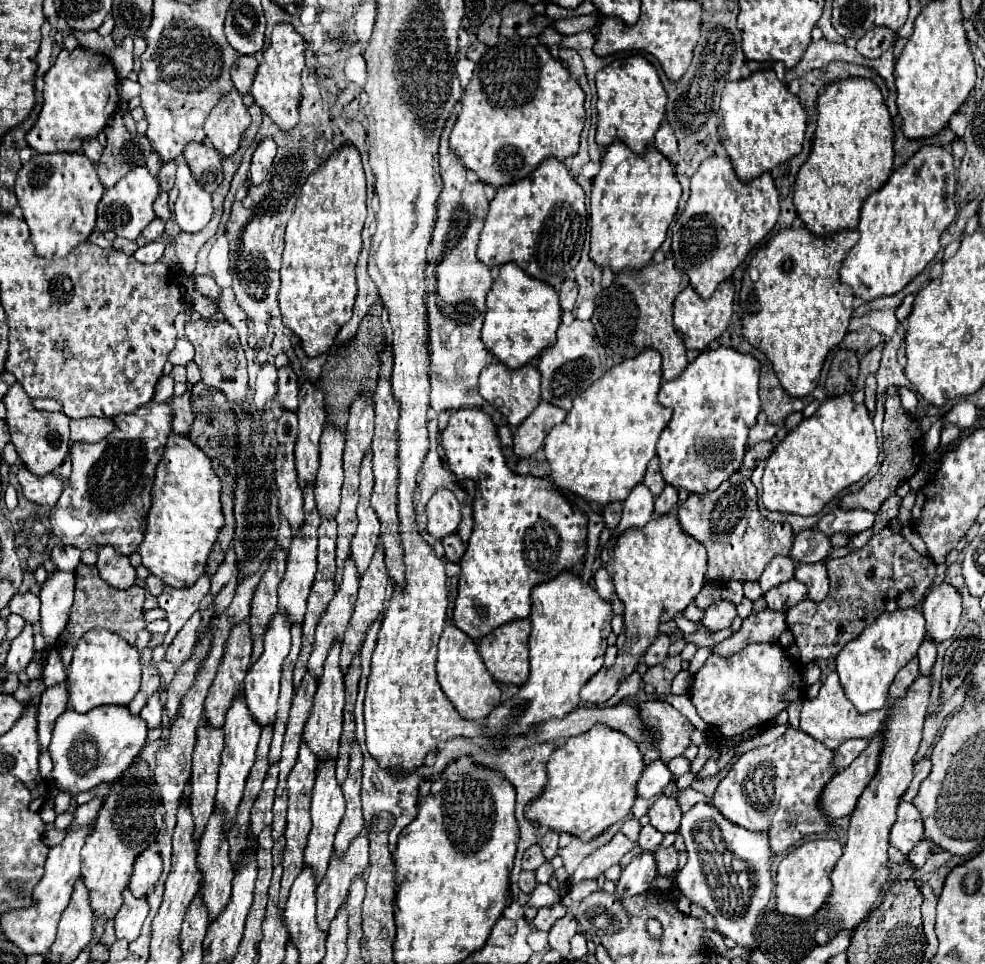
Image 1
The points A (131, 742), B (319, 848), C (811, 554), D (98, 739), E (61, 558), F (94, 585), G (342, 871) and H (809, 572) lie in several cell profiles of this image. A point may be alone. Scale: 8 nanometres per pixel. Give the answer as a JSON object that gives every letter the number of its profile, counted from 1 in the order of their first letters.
{"A":1,"B":2,"C":3,"D":1,"E":4,"F":5,"G":6,"H":7}

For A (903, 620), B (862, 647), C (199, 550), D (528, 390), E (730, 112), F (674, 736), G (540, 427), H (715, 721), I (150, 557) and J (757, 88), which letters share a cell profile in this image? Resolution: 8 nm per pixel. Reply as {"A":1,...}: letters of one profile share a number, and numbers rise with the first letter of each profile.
{"A":1,"B":1,"C":2,"D":3,"E":4,"F":5,"G":6,"H":7,"I":2,"J":4}

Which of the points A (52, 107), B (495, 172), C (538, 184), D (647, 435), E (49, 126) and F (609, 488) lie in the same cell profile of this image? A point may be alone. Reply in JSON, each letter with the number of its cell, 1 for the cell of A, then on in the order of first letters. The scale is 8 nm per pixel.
{"A":1,"B":2,"C":3,"D":4,"E":1,"F":4}

